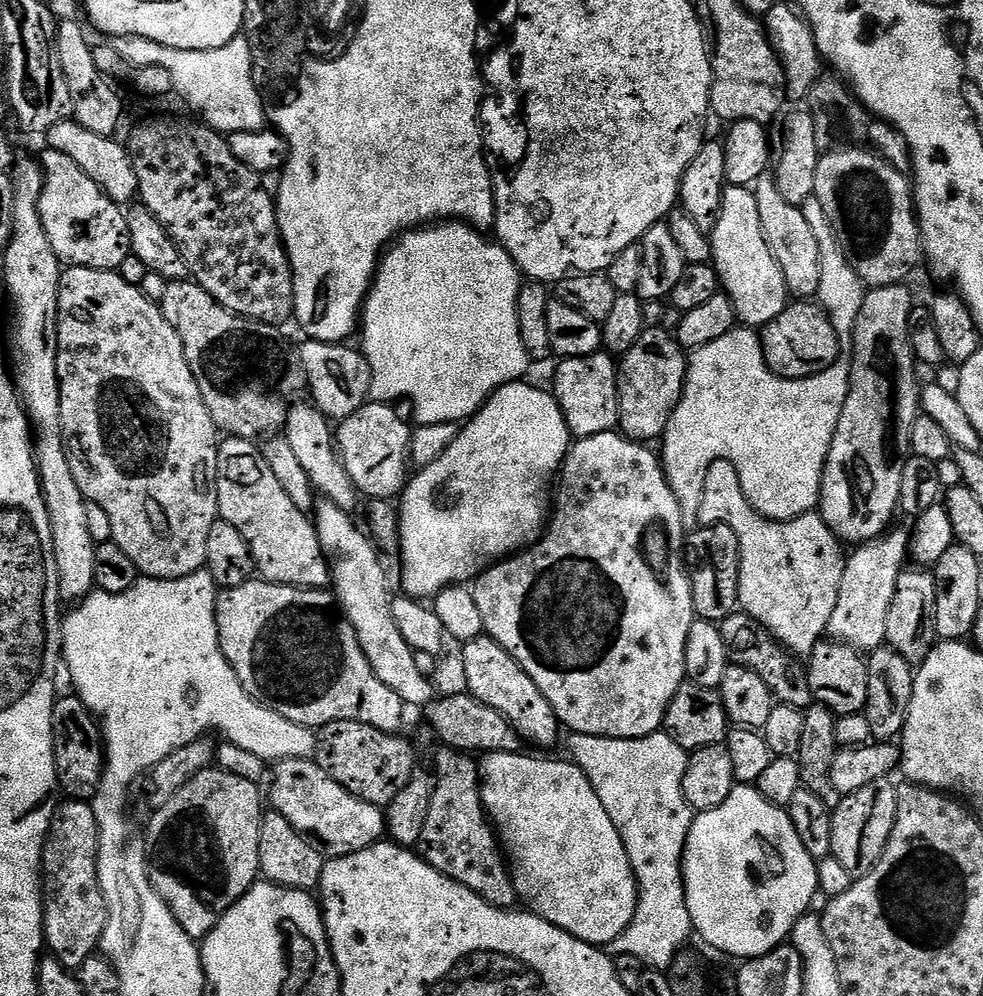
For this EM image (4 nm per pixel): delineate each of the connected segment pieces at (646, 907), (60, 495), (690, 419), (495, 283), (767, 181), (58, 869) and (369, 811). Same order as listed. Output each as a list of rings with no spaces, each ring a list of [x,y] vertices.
[[[663,730],[633,740],[611,740],[605,736],[581,732],[567,738],[569,739],[567,755],[571,763],[584,771],[598,798],[602,798],[602,806],[606,806],[606,814],[610,814],[610,822],[614,822],[626,846],[626,854],[630,858],[630,866],[636,876],[636,887],[639,889],[630,926],[626,926],[626,930],[622,930],[622,934],[606,946],[606,951],[613,958],[618,956],[638,958],[648,970],[666,970],[675,956],[687,945],[684,943],[694,936],[690,910],[686,906],[682,863],[686,838],[694,819],[692,807],[684,797],[684,775],[689,753],[685,752],[682,746],[678,746],[678,742],[674,742],[674,738],[670,738]]]
[[[17,159],[11,173],[14,186],[14,230],[7,248],[3,249],[4,284],[8,287],[8,296],[12,299],[12,316],[16,321],[12,324],[12,364],[16,367],[14,383],[34,433],[36,450],[36,469],[40,474],[40,485],[43,488],[44,501],[50,514],[50,530],[54,542],[54,562],[60,579],[61,601],[79,602],[93,591],[94,554],[96,543],[90,538],[90,522],[86,518],[86,506],[78,482],[74,482],[74,470],[70,470],[68,453],[64,443],[64,427],[62,426],[62,406],[60,405],[60,383],[58,382],[58,322],[60,321],[60,273],[62,265],[54,254],[54,246],[50,246],[50,238],[46,238],[46,226],[42,226],[40,217],[40,195],[44,189],[44,172],[35,159]]]
[[[737,326],[715,342],[695,349],[688,362],[684,393],[662,437],[664,473],[674,498],[678,498],[685,529],[697,527],[706,470],[719,460],[728,460],[740,471],[744,497],[767,520],[793,520],[813,511],[820,503],[820,483],[850,378],[851,366],[844,358],[810,378],[787,380],[774,375],[768,370],[757,333],[747,326]]]
[[[436,222],[431,226],[421,226],[409,230],[399,237],[383,253],[376,270],[376,279],[368,291],[368,299],[362,309],[362,332],[364,328],[364,345],[362,351],[372,371],[371,399],[377,404],[392,404],[396,400],[412,400],[412,412],[416,415],[415,423],[459,425],[475,416],[476,411],[491,398],[502,386],[514,384],[525,379],[530,367],[526,346],[522,346],[522,334],[518,330],[518,294],[522,283],[522,273],[516,267],[510,254],[495,239],[487,240],[483,231],[477,230],[467,222]]]
[[[764,175],[754,185],[758,202],[758,218],[762,218],[762,234],[766,238],[766,246],[770,246],[770,254],[774,254],[774,262],[782,266],[782,278],[786,278],[789,293],[796,298],[816,298],[820,295],[822,282],[822,254],[818,254],[818,238],[814,238],[814,230],[810,222],[806,222],[803,207],[786,202],[778,190],[775,179]]]
[[[68,800],[56,809],[48,837],[44,843],[42,887],[44,889],[44,942],[51,959],[69,970],[79,970],[91,956],[97,955],[100,940],[108,925],[108,904],[100,889],[98,878],[98,850],[100,830],[98,818],[91,803],[83,800]]]
[[[315,759],[281,760],[273,768],[276,769],[273,772],[271,769],[268,788],[266,784],[271,811],[282,814],[282,818],[286,818],[294,830],[319,845],[329,857],[349,856],[385,839],[385,809],[338,786],[338,782],[334,782],[334,778],[330,778],[330,774],[326,774],[326,770],[322,770]]]

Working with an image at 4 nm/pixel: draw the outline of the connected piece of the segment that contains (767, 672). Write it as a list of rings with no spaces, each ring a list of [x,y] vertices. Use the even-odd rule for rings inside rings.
[[[742,610],[731,612],[725,620],[719,621],[719,625],[722,642],[726,644],[726,654],[735,667],[758,674],[758,678],[762,678],[762,682],[766,682],[771,690],[773,701],[801,710],[809,708],[814,701],[808,669],[779,640],[775,640],[757,620],[750,618]]]

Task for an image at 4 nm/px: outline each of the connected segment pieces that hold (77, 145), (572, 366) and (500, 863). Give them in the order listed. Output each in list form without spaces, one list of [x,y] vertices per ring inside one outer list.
[[[69,118],[55,124],[46,133],[46,140],[48,140],[47,147],[51,151],[66,154],[66,158],[70,158],[70,162],[76,163],[78,170],[82,170],[82,174],[86,174],[86,178],[93,180],[115,204],[128,206],[137,199],[138,178],[134,174],[134,166],[128,157],[127,147],[121,141],[119,144],[119,139],[94,134],[92,131],[86,130],[86,126]]]
[[[601,350],[586,358],[560,360],[557,365],[550,391],[556,397],[573,437],[590,438],[594,434],[617,431],[620,422],[617,361]]]
[[[440,750],[436,756],[436,789],[430,802],[430,814],[426,818],[426,830],[422,830],[420,844],[422,850],[432,850],[432,858],[424,858],[434,870],[449,876],[454,882],[466,886],[474,894],[482,897],[495,908],[515,909],[518,904],[516,887],[506,857],[498,843],[498,837],[484,811],[484,801],[480,798],[480,769],[471,755],[455,750]]]

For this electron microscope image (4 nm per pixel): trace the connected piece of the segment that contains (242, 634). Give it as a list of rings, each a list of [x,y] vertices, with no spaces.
[[[253,578],[242,586],[223,589],[216,597],[218,638],[226,662],[238,674],[238,682],[264,708],[282,714],[295,724],[318,730],[324,724],[353,720],[374,726],[383,732],[399,733],[406,705],[374,674],[354,626],[344,619],[331,591],[315,588],[292,588]]]

